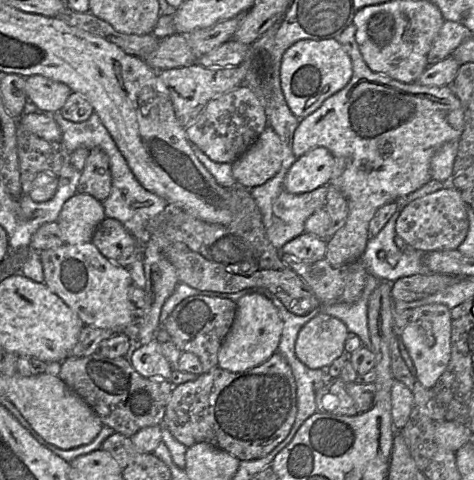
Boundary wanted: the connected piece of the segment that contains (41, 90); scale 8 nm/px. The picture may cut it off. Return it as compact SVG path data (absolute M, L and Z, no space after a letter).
M32 75L25 80L28 100L43 113L59 112L73 93L66 84L42 75Z

